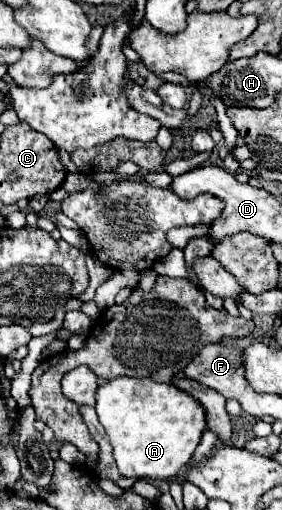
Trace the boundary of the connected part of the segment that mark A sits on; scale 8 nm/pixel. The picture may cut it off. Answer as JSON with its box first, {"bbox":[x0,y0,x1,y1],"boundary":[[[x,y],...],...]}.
{"bbox":[96,377,206,479],"boundary":[[[118,377],[98,387],[96,413],[114,447],[114,459],[124,477],[132,479],[172,479],[180,467],[190,463],[206,427],[206,415],[200,403],[172,383],[156,383],[150,377]]]}

